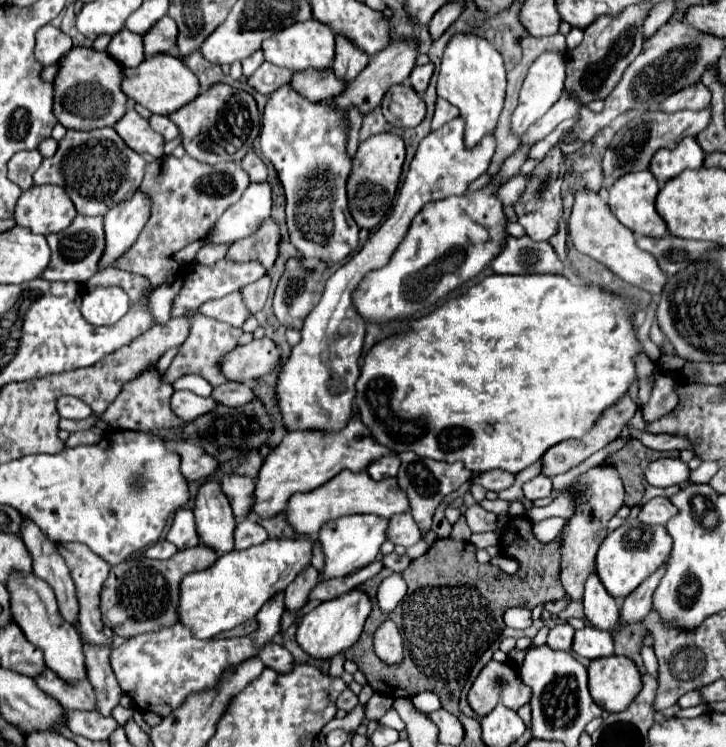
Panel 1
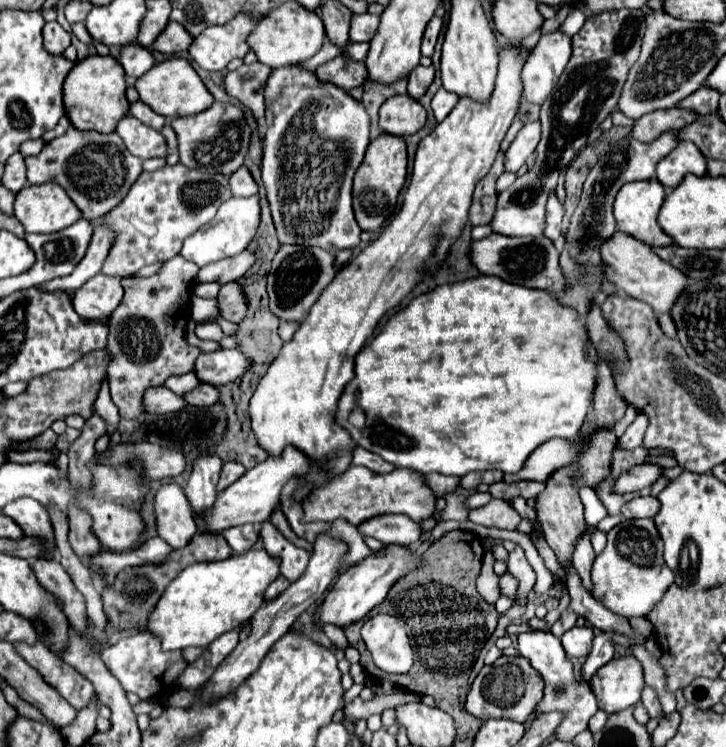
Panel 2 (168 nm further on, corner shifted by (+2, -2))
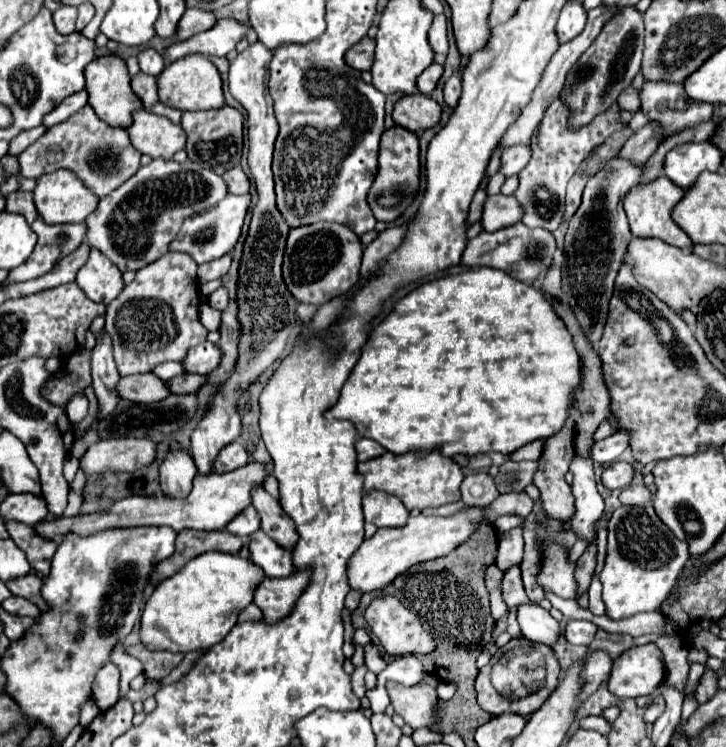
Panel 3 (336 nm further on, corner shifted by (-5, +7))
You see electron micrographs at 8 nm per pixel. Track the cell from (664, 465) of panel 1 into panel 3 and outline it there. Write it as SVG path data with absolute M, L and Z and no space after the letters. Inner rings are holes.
M614 462L610 464L604 474L602 474L602 484L610 490L614 488L626 488L632 480L634 480L634 466L628 464L628 462Z

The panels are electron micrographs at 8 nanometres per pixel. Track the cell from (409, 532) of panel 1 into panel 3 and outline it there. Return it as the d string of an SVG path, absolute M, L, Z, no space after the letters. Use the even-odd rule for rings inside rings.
M368 492L362 498L364 518L366 522L376 524L378 528L400 528L408 522L410 512L402 506L402 502L384 492Z

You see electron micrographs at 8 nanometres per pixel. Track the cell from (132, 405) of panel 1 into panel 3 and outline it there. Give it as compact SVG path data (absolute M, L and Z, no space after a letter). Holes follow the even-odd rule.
M164 254L138 270L136 278L108 304L104 330L110 332L114 362L120 376L152 372L154 366L168 360L180 362L190 348L206 342L208 330L198 316L200 292L196 268L198 264L190 254Z

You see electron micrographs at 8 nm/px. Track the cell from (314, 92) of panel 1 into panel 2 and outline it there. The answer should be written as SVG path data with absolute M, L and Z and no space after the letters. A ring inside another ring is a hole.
M339 55L333 61L317 67L317 75L319 79L331 81L337 87L343 87L349 91L353 87L363 85L363 81L367 79L367 69L365 69L365 63L353 61L347 55Z

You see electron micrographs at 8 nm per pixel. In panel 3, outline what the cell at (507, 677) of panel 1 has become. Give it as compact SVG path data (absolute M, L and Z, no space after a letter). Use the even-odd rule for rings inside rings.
M518 636L518 638L512 638L506 646L502 646L494 658L496 660L492 660L492 664L479 670L474 684L480 708L492 716L498 716L504 712L530 716L548 700L548 696L558 684L558 672L560 672L558 660L554 652L544 644L536 644L526 640L524 636ZM498 658L504 668L512 668L512 670L506 670L506 674L500 674L500 676L494 674L494 664L498 662Z

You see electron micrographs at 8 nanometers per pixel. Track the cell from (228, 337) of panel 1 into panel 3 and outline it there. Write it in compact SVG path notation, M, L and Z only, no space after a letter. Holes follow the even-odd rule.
M202 302L200 304L200 320L206 326L206 330L212 332L212 330L218 330L218 326L222 324L222 314L216 308L212 308L208 302Z

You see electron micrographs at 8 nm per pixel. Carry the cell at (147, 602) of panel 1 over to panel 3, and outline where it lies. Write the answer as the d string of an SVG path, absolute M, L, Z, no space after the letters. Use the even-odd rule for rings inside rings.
M182 530L176 538L176 552L162 560L158 568L150 572L150 584L156 586L164 582L164 578L170 578L176 574L188 560L196 558L198 554L210 552L210 550L222 550L228 554L236 554L242 548L242 538L230 534L228 530L218 532L198 532L198 530Z

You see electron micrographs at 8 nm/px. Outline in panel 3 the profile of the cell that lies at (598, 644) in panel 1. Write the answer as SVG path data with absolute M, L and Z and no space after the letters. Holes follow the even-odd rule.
M568 620L566 628L564 628L564 638L570 644L580 644L580 646L588 646L596 634L596 626L588 620Z

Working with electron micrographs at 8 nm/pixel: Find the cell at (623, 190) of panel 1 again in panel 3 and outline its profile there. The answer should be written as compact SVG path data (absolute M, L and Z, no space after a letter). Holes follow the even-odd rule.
M660 176L652 182L640 182L634 188L630 188L624 198L624 210L626 210L628 222L630 222L632 234L640 236L640 238L660 238L672 246L690 250L692 240L686 236L686 232L682 228L676 226L676 222L670 216L672 208L682 200L682 196L684 196L684 190L680 186L676 186L674 182L670 182L670 178L666 178L666 176Z

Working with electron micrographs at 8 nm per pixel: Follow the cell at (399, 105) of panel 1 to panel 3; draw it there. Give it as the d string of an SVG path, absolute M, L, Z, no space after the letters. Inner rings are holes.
M416 92L408 94L406 98L400 98L394 104L392 118L398 126L410 130L410 132L420 132L426 128L432 128L440 120L440 106L432 98Z

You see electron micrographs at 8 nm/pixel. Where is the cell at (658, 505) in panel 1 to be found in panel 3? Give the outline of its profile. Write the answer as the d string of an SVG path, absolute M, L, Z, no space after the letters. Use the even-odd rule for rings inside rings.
M630 484L628 488L622 490L620 494L620 502L626 504L626 506L644 506L644 504L650 504L652 502L652 492L644 486L644 484Z

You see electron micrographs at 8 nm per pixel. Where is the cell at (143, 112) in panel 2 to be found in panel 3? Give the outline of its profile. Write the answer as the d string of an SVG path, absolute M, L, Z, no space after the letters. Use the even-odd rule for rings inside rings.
M138 74L132 78L132 90L136 92L136 96L142 100L144 108L150 110L156 102L158 102L158 94L156 94L156 78L148 76L148 74Z

